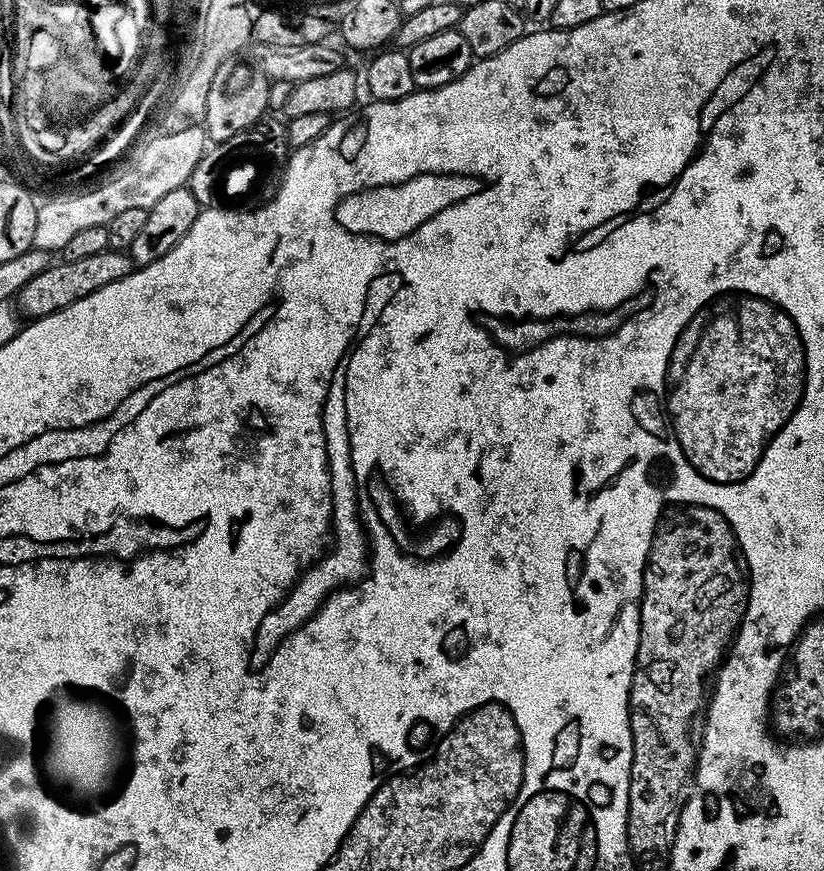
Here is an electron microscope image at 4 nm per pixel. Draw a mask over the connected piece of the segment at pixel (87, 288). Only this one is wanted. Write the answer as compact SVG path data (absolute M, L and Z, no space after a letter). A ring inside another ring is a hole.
M108 249L102 254L85 257L81 261L61 261L60 264L50 264L42 274L32 278L26 286L22 286L18 297L18 308L25 317L39 318L49 316L66 306L74 306L82 298L94 294L94 290L109 285L110 282L121 280L134 270L131 257L125 252L113 252Z

